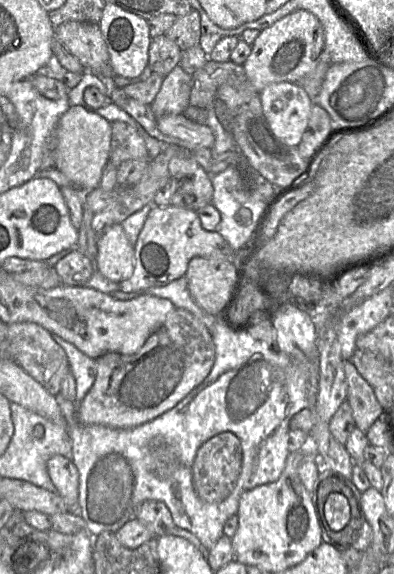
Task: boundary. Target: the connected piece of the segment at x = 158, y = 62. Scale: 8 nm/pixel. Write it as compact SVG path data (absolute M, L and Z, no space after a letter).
M166 35L151 40L148 66L163 77L166 77L180 63L182 51Z

